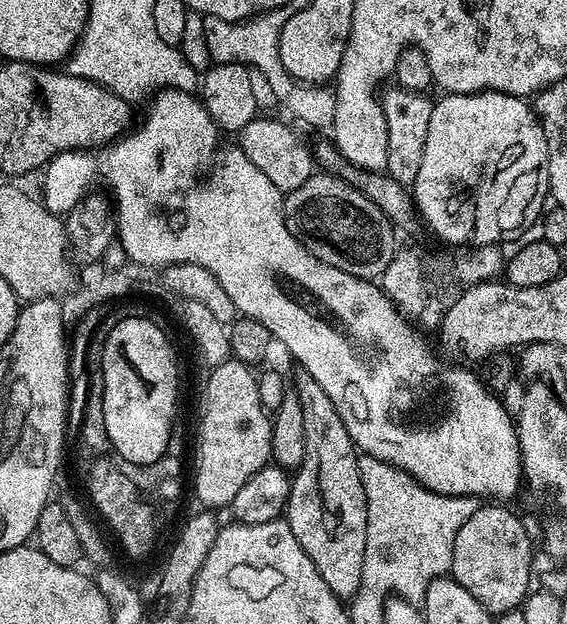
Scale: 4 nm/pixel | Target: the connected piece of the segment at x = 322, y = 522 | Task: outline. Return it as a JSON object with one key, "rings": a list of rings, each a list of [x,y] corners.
{"rings":[[[305,373],[299,375],[296,398],[300,400],[304,409],[306,456],[302,466],[297,468],[296,482],[291,488],[288,522],[296,541],[306,550],[308,557],[312,557],[312,561],[318,566],[318,572],[328,581],[330,588],[337,592],[339,599],[350,601],[361,591],[364,582],[366,542],[370,528],[366,489],[358,464],[359,452],[355,448],[354,438],[348,433],[346,422],[340,417],[333,401],[328,397],[328,393],[311,375]]]}

